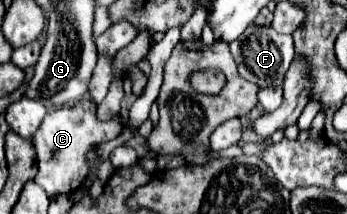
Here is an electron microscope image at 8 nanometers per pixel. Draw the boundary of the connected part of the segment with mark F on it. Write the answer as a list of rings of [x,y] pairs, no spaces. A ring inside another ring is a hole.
[[[248,26],[244,34],[230,44],[232,56],[236,60],[238,72],[248,82],[264,88],[264,86],[282,86],[284,74],[290,68],[290,62],[294,58],[294,42],[290,36],[274,32],[270,26]]]

